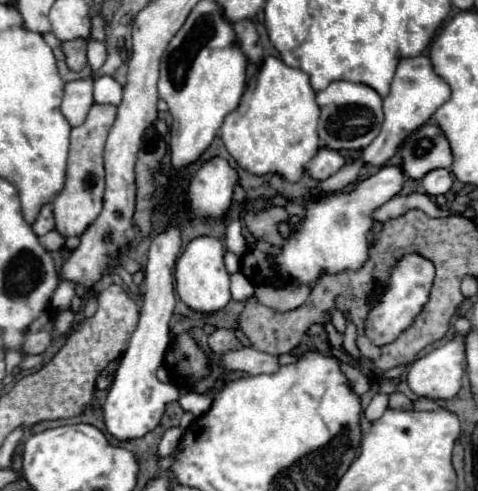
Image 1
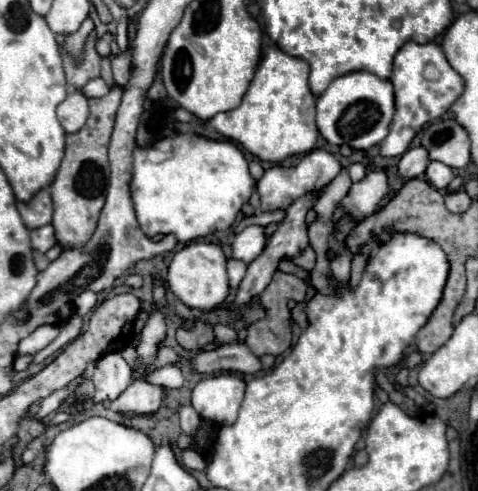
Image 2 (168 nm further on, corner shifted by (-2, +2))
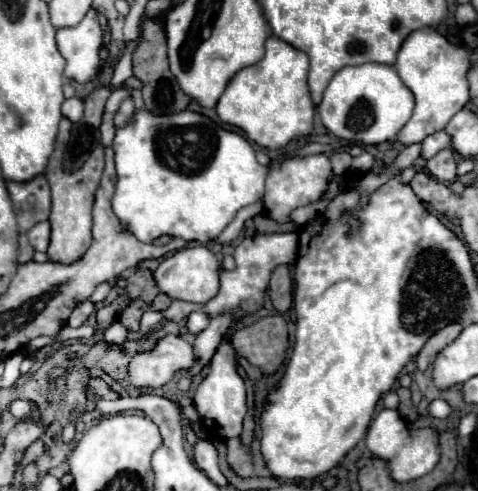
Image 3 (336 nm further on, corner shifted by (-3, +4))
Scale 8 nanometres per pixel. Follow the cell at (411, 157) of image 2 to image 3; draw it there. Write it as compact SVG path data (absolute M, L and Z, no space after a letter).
M436 132L436 134L430 134L428 138L422 140L422 154L420 156L424 160L430 160L434 154L438 154L444 148L450 148L450 138L444 132Z

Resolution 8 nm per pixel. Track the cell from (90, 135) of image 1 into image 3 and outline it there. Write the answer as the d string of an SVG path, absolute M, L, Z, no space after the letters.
M64 118L60 122L56 150L50 156L48 168L44 172L52 188L52 214L50 214L52 238L50 238L50 248L48 248L48 258L52 262L74 262L92 244L92 206L94 206L94 194L100 186L102 170L104 170L104 146L102 144L94 148L94 152L90 154L90 158L84 162L82 168L66 170L62 166L62 158L64 158L68 134L70 134L70 122Z

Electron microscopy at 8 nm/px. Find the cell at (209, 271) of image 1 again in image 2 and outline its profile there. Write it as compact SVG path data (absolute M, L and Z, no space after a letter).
M205 242L187 244L183 250L179 250L173 256L169 264L167 286L185 306L199 308L199 310L213 310L229 294L229 280L227 280L225 264L227 264L225 254L217 244L205 244Z

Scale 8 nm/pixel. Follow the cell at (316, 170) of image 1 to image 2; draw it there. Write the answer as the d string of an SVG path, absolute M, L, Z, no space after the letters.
M311 150L307 152L297 166L285 168L285 166L271 166L269 170L265 170L263 178L257 182L257 192L261 196L261 210L263 212L273 212L277 208L289 208L297 198L305 196L305 194L313 194L317 190L321 190L323 186L327 186L341 170L339 160L329 154L327 150Z

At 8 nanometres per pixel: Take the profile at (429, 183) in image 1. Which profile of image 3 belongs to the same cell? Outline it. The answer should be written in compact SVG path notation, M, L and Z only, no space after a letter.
M440 150L434 158L426 162L428 174L432 174L440 182L454 182L456 180L456 162L452 150Z

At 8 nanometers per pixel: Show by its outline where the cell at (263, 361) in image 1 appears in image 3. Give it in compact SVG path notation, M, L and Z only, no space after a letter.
M168 334L152 352L134 356L128 364L128 374L136 388L160 388L174 376L174 372L190 370L196 362L198 354L194 346L180 336Z

